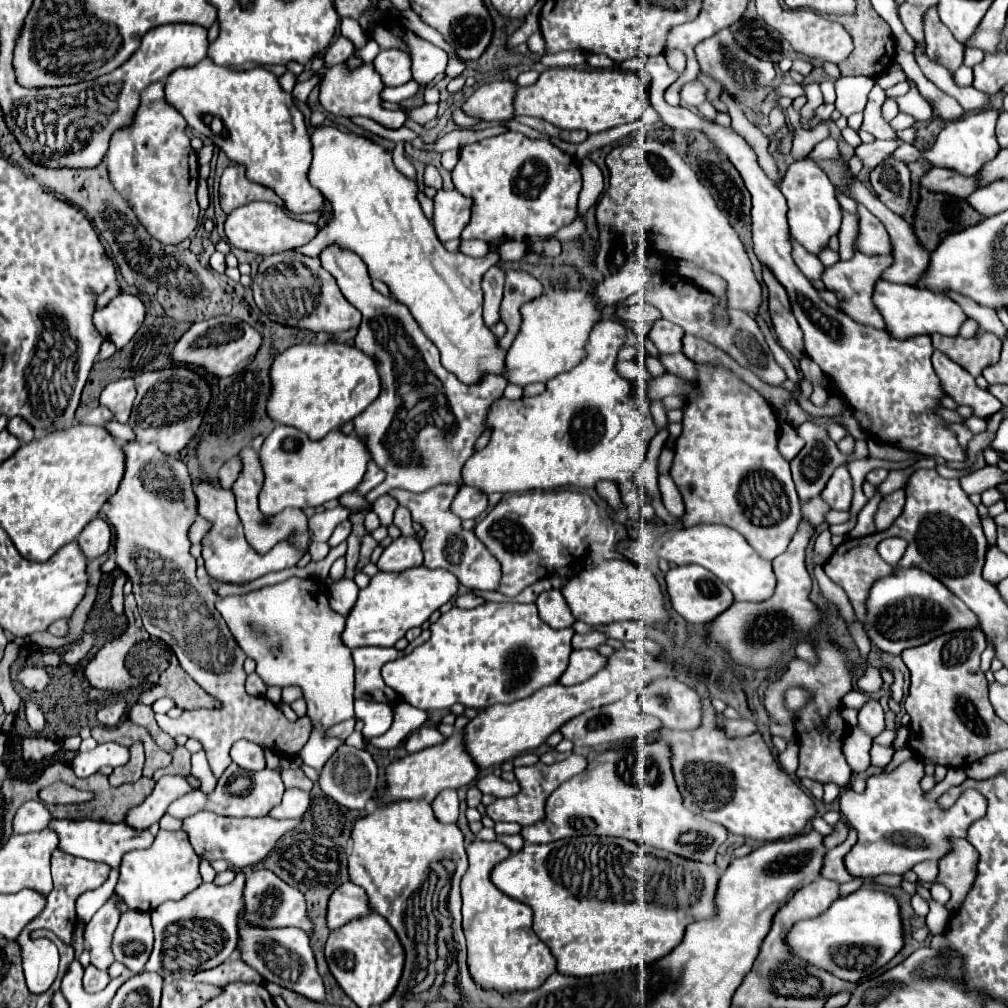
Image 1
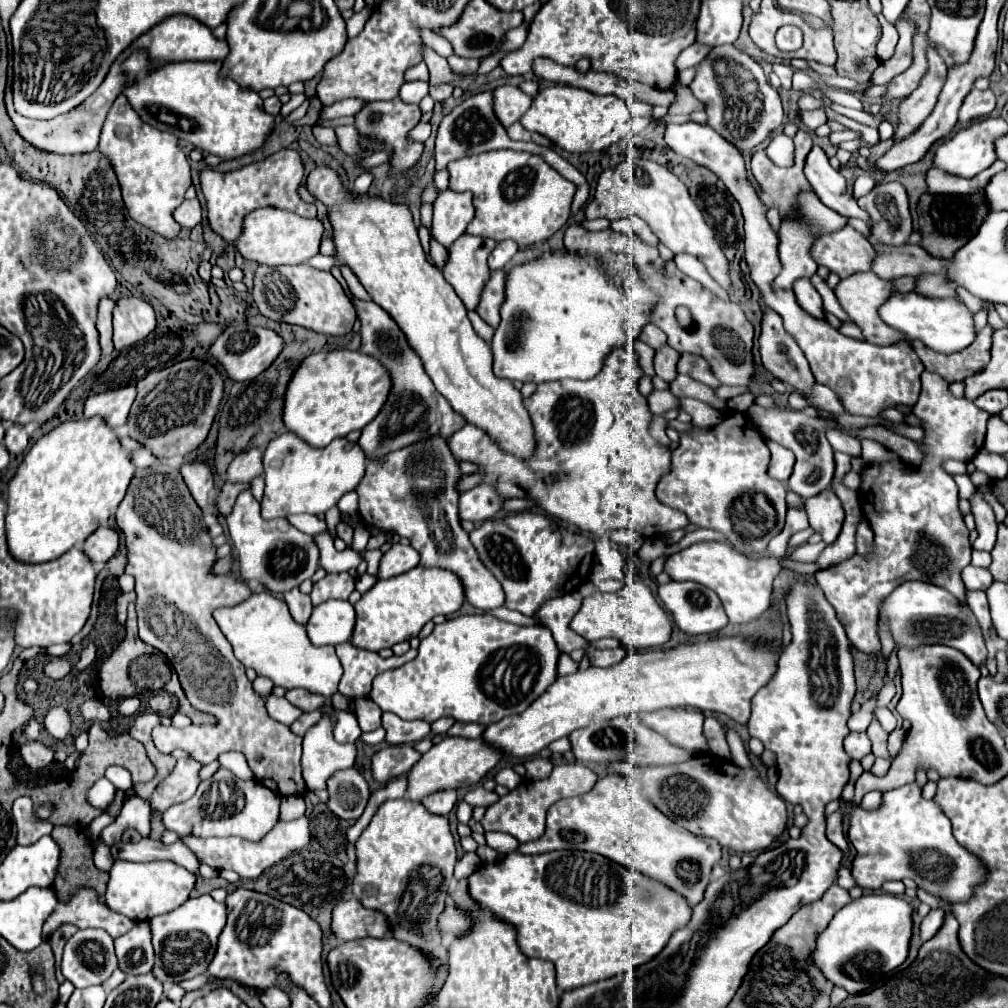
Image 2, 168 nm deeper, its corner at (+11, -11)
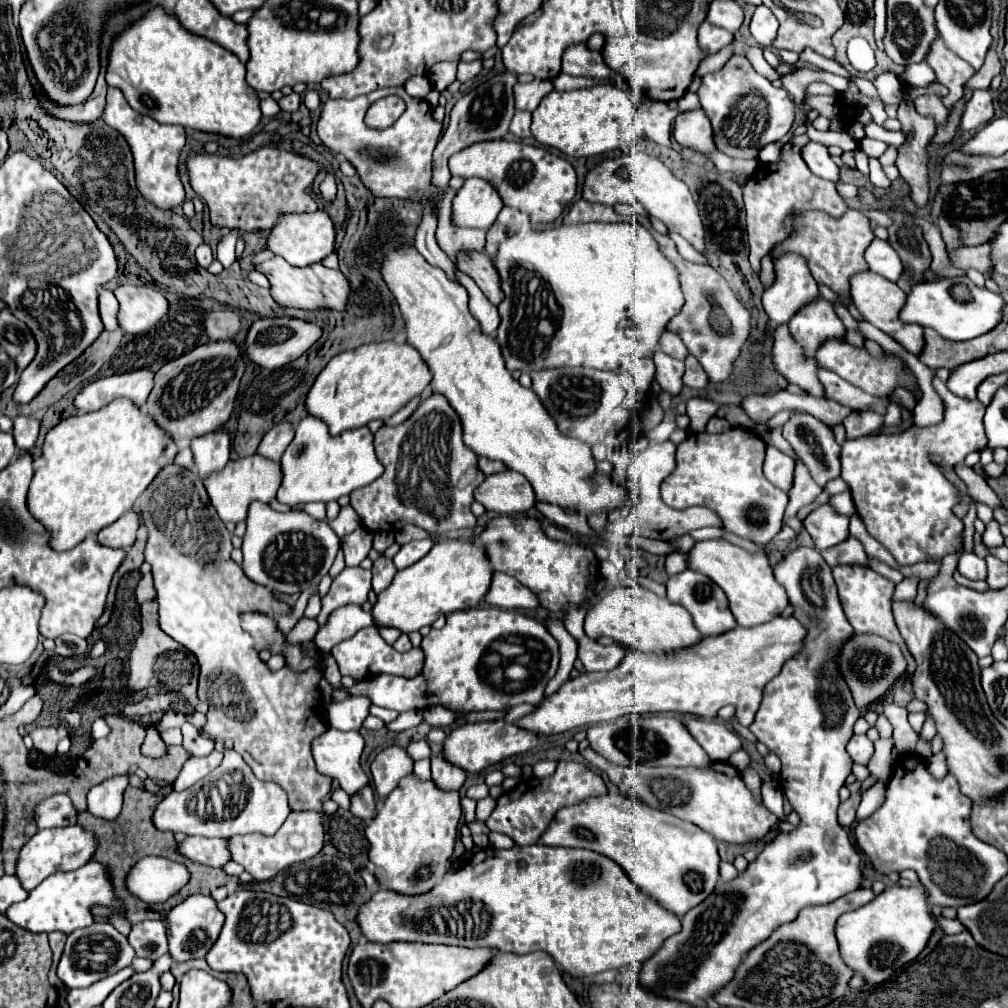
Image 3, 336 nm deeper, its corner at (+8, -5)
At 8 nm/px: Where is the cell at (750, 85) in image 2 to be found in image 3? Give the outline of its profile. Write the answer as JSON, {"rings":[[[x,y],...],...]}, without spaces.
{"rings":[[[733,54],[721,70],[705,74],[697,96],[701,100],[701,108],[709,114],[713,124],[719,152],[733,158],[755,158],[765,144],[781,140],[795,118],[795,106],[787,90],[773,88],[773,84],[765,76],[757,74],[751,62],[739,54]]]}

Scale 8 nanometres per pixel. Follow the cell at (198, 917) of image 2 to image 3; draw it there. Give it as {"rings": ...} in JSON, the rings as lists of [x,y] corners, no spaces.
{"rings":[[[193,894],[185,898],[181,904],[171,908],[165,918],[167,926],[167,940],[169,940],[169,954],[175,962],[187,962],[195,958],[205,958],[211,946],[215,944],[221,926],[223,926],[223,912],[217,908],[217,902],[205,894]]]}

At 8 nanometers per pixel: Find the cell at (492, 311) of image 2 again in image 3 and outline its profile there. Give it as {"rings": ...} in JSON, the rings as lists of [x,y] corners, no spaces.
{"rings":[[[471,252],[471,254],[459,254],[457,268],[469,274],[475,284],[483,290],[489,302],[495,306],[501,304],[503,300],[503,290],[501,290],[501,278],[495,270],[493,260],[485,252]]]}

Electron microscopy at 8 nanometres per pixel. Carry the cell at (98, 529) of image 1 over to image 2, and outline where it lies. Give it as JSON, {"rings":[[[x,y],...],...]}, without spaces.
{"rings":[[[102,526],[84,542],[84,552],[96,566],[104,566],[118,552],[118,546],[120,546],[118,530]]]}

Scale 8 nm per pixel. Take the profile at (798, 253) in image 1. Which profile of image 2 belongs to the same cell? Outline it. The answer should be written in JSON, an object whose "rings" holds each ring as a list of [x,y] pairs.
{"rings":[[[798,280],[796,288],[794,288],[794,296],[796,302],[800,304],[800,308],[810,314],[812,318],[824,320],[824,308],[822,308],[822,298],[818,294],[818,290],[812,286],[810,280]]]}

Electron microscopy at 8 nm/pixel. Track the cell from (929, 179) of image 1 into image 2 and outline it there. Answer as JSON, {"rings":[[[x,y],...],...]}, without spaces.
{"rings":[[[996,160],[988,170],[980,172],[978,176],[972,178],[962,178],[962,176],[954,176],[944,172],[942,168],[930,168],[926,182],[928,182],[928,192],[932,194],[972,194],[978,190],[984,190],[988,180],[996,174],[1002,172],[1006,168],[1006,164],[1002,160]]]}

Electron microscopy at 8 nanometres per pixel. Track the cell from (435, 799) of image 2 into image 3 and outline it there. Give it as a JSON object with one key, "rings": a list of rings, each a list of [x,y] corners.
{"rings":[[[441,754],[431,756],[431,782],[435,782],[435,786],[439,786],[439,790],[447,790],[447,792],[459,790],[465,782],[465,776],[467,774],[461,768],[445,762],[441,758]]]}

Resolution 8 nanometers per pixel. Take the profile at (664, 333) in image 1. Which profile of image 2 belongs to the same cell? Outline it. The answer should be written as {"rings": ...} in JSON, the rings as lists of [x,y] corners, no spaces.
{"rings":[[[660,348],[660,352],[656,352],[654,356],[654,370],[656,370],[656,376],[660,376],[664,382],[672,382],[678,372],[676,372],[676,364],[678,364],[678,358],[680,354],[674,350],[674,348]]]}

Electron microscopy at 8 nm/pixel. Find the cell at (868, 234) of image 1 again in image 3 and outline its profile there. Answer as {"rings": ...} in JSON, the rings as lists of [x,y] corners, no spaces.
{"rings":[[[981,244],[981,246],[959,246],[955,250],[949,252],[949,262],[953,268],[975,268],[979,272],[987,272],[991,266],[989,260],[989,244]]]}

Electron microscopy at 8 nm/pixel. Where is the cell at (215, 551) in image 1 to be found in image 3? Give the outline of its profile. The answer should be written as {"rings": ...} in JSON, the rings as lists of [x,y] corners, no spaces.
{"rings":[[[211,432],[205,436],[199,436],[191,442],[193,450],[193,464],[197,474],[205,480],[217,470],[223,470],[223,466],[229,462],[229,434],[225,432]]]}

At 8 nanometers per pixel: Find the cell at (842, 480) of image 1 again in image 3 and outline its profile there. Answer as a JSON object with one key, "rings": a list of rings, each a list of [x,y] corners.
{"rings":[[[829,504],[817,506],[803,524],[819,550],[831,548],[849,536],[849,516],[835,512]]]}

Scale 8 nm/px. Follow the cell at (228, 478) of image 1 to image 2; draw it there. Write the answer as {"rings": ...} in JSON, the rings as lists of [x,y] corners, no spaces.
{"rings":[[[250,448],[240,456],[236,456],[236,460],[232,460],[232,464],[228,466],[228,472],[226,472],[228,480],[250,482],[258,476],[264,476],[262,454],[264,454],[264,448]]]}

